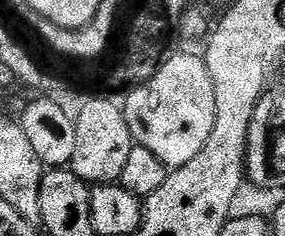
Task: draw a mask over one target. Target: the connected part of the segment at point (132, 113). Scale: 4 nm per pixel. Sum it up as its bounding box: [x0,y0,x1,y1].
[122,54,214,169]

